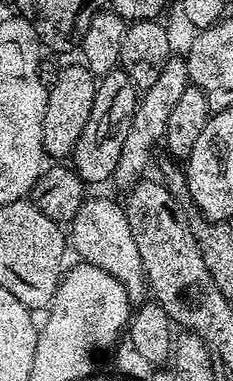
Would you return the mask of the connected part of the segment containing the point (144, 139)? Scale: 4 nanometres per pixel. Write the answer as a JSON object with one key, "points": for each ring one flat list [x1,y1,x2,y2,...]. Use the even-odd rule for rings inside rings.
{"points":[[169,57,166,65,161,67,158,80,150,84,150,88,143,91,139,99,134,120,130,124,130,132,122,143,122,156,118,156,118,168,112,173,111,185,116,185,121,192,127,192,145,177,144,169,152,162,152,149,164,137,164,129,170,120,170,112,178,105,182,92,190,85,188,80,188,63,183,57]]}

